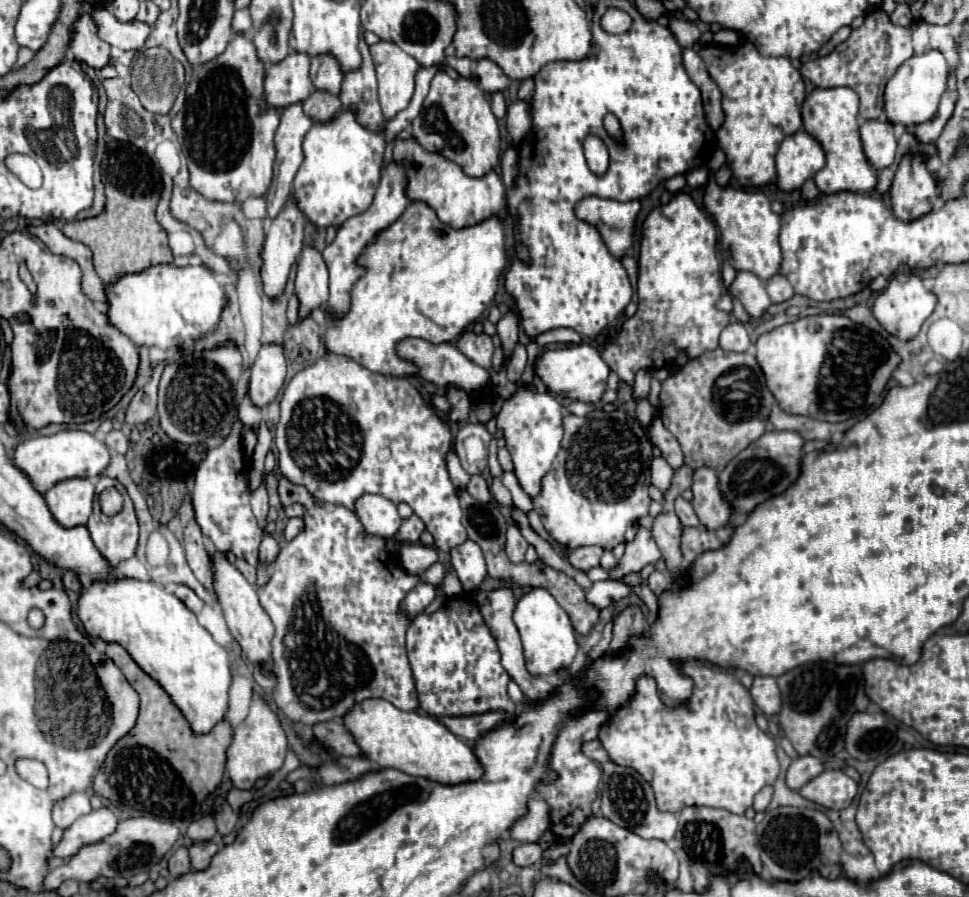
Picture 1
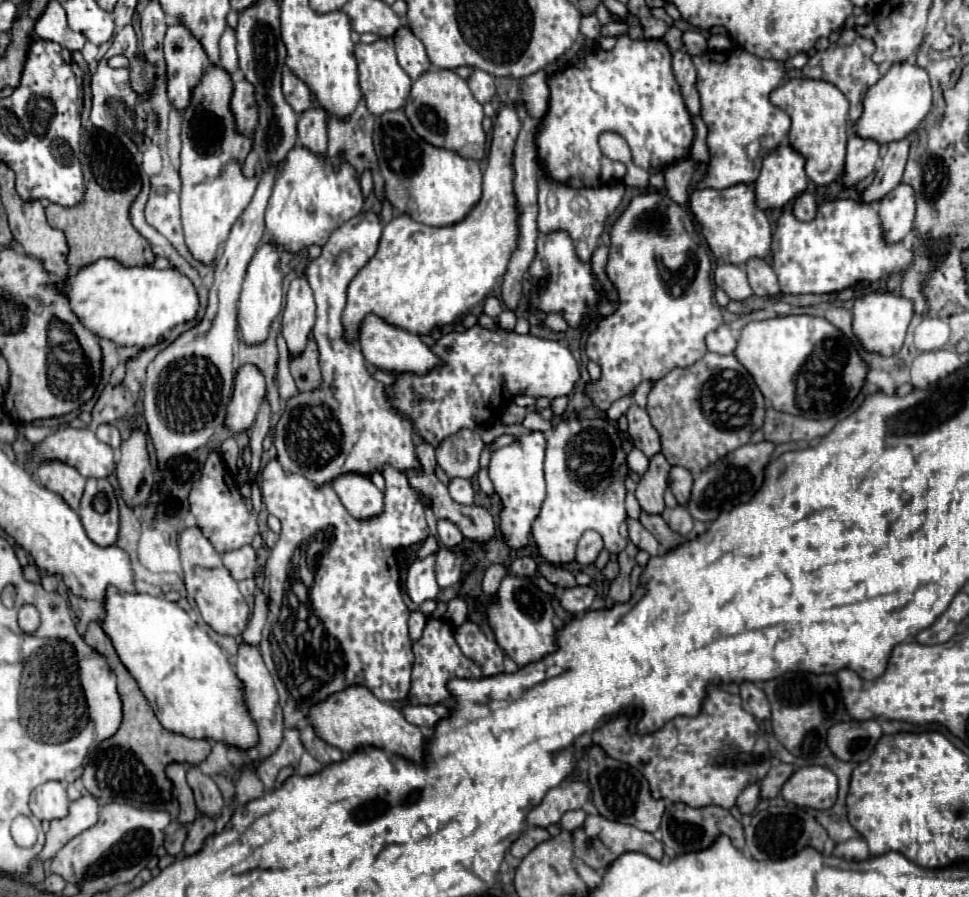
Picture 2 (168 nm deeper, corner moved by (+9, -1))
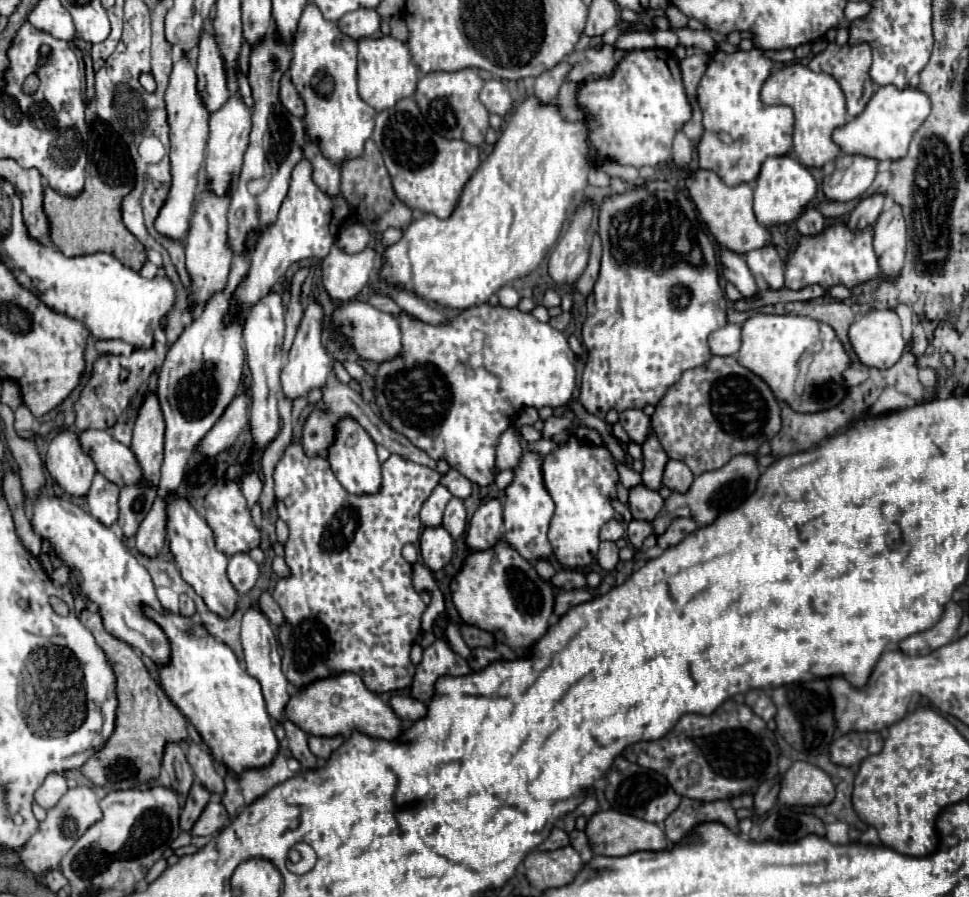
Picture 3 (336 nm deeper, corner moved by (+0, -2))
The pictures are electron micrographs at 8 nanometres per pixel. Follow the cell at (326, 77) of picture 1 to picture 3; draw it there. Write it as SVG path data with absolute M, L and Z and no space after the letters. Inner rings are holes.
M283 75L283 77L281 77L281 85L279 85L279 99L281 99L283 107L285 107L291 115L295 115L295 117L301 117L301 119L303 119L303 115L305 115L305 105L303 105L303 101L301 101L301 97L299 97L299 93L297 93L295 85L291 83L291 79L289 79L287 75Z

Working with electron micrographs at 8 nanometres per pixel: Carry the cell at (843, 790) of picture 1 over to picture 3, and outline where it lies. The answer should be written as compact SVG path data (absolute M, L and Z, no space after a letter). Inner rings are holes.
M793 761L781 777L779 801L783 805L829 805L833 797L835 785L829 775L807 761Z

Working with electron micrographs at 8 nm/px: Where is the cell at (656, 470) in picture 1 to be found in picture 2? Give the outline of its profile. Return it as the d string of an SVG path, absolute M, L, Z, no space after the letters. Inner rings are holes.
M634 448L634 450L628 454L628 468L630 468L632 472L636 472L636 474L642 476L642 472L646 472L648 466L650 466L650 458L648 458L642 450Z

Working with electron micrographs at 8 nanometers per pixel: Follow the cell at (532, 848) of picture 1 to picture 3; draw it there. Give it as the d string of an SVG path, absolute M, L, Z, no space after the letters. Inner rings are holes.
M555 827L551 831L551 835L539 845L541 851L551 851L551 849L559 849L559 847L567 847L569 845L569 835L561 829L561 827Z

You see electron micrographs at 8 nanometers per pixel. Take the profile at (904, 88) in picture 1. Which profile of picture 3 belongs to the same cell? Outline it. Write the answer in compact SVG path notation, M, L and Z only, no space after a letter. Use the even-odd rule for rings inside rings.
M893 85L879 87L875 95L869 99L867 107L861 115L853 117L849 123L841 125L833 133L833 141L839 145L841 153L859 153L865 157L875 157L877 161L897 161L907 155L913 133L921 127L921 123L929 115L929 97L919 89L903 89L899 91Z

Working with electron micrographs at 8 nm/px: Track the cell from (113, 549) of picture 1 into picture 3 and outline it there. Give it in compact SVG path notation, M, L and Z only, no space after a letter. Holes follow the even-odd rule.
M97 473L93 477L91 489L87 493L87 501L89 501L89 513L99 519L103 525L113 525L119 517L119 505L117 505L117 497L119 497L119 487L111 481L107 481L101 473Z

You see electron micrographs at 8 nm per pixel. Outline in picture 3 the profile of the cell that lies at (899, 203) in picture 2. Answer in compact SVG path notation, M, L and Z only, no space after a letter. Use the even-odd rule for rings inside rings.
M889 205L873 225L873 249L885 277L895 277L905 259L907 229L899 205Z

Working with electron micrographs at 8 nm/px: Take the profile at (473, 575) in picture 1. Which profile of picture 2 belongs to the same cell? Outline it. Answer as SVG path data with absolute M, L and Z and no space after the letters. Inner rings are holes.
M438 520L438 540L446 546L446 548L454 548L458 544L462 544L462 534L460 530L450 522L450 520Z

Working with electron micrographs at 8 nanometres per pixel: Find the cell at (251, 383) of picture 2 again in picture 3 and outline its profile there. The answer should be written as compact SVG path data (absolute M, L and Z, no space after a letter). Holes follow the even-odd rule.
M237 395L235 401L231 401L231 405L227 407L227 413L223 413L223 417L219 417L219 421L211 427L211 433L207 433L203 441L199 441L197 453L205 457L215 457L217 453L229 449L239 437L239 433L249 429L247 405L249 405L249 397Z

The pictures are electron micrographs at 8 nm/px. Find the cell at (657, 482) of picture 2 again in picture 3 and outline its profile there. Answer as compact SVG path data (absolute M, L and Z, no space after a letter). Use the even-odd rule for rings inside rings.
M653 433L647 435L647 441L643 441L641 449L643 449L643 465L645 465L641 471L643 485L657 491L661 487L663 469L665 469L665 463L669 461L669 457Z

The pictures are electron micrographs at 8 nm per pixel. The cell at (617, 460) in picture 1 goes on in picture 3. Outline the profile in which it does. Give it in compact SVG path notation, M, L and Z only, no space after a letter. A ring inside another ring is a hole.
M571 437L567 445L543 457L543 483L547 485L547 491L555 503L549 541L553 545L553 555L561 565L577 569L595 559L599 547L599 529L609 519L621 519L611 505L617 481L619 475L609 449L583 445L577 437Z

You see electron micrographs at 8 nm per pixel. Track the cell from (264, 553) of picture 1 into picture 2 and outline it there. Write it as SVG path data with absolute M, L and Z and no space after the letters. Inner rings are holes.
M242 546L238 550L226 552L222 554L224 566L232 572L234 580L244 580L244 578L252 578L258 566L258 554L252 546Z

